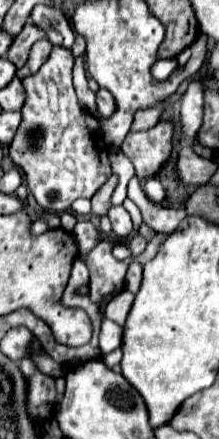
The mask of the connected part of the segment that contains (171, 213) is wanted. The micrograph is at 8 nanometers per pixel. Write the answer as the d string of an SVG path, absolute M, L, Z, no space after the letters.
M136 177L130 179L128 183L128 199L132 199L138 209L142 211L142 217L144 217L144 223L148 223L156 233L172 233L180 221L186 217L186 211L184 207L164 207L164 205L156 205L152 203L144 191L142 191L142 185Z

